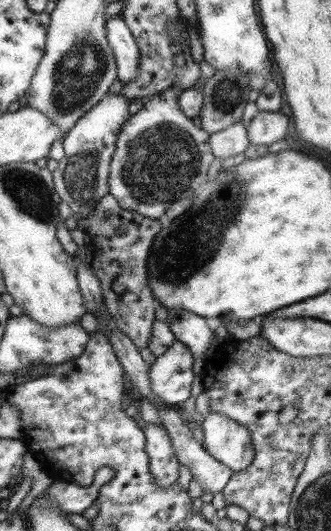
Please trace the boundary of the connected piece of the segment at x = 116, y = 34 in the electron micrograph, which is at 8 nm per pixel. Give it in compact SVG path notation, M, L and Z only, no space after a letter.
M119 16L111 17L106 21L105 39L113 52L116 78L125 85L134 81L139 68L139 51L133 36Z

